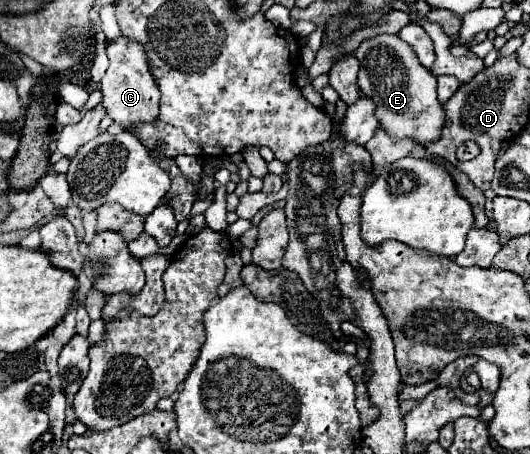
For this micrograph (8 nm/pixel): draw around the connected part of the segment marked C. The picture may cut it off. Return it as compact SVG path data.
M120 36L118 40L108 42L106 54L110 58L110 66L106 70L106 76L100 82L100 92L102 92L100 106L126 132L136 134L134 124L150 124L158 118L160 90L148 70L148 62L146 62L146 54L144 54L142 46Z

